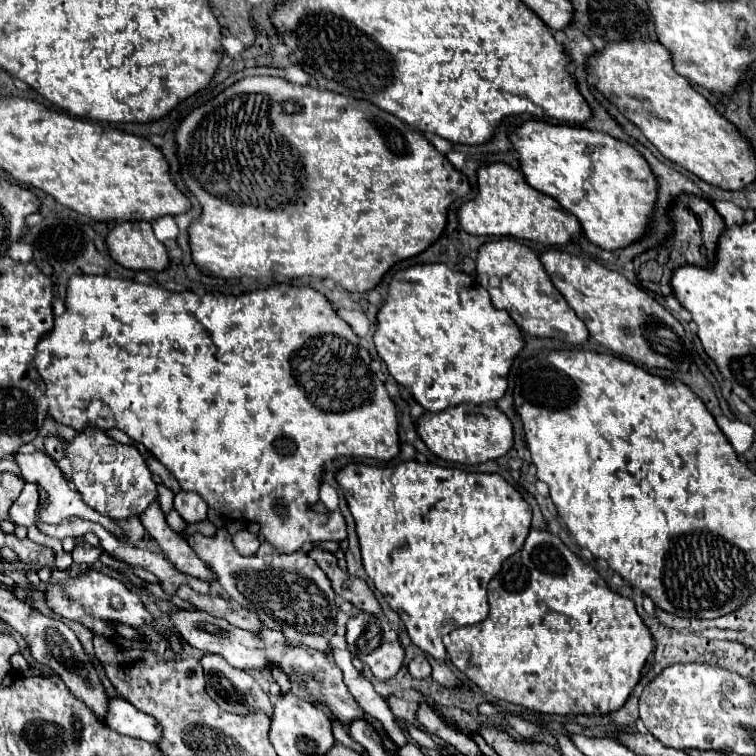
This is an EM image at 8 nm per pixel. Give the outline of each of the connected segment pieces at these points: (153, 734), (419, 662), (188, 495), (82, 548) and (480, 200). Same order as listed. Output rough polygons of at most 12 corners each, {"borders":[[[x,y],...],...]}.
{"borders":[[[120,697],[108,701],[104,723],[122,735],[160,741],[156,719]],[[424,653],[410,661],[408,671],[416,679],[426,679],[432,673]],[[180,491],[174,509],[186,523],[206,519],[208,505],[198,493]],[[78,545],[72,551],[74,563],[98,561],[102,547]],[[506,163],[478,169],[460,205],[470,235],[564,245],[572,213]]]}

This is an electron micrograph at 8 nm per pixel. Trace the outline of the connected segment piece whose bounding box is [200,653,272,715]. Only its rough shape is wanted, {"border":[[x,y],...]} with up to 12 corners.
{"border":[[224,657],[200,659],[208,695],[244,715],[272,703],[250,673]]}

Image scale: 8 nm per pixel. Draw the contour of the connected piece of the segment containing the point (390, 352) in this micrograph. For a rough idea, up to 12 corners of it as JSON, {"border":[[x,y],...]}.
{"border":[[444,263],[400,269],[374,345],[426,411],[496,403],[524,347]]}

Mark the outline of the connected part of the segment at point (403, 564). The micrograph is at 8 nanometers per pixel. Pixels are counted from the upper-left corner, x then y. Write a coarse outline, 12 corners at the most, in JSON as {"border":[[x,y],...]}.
{"border":[[348,463],[366,575],[412,643],[486,619],[530,505],[502,475]]}

